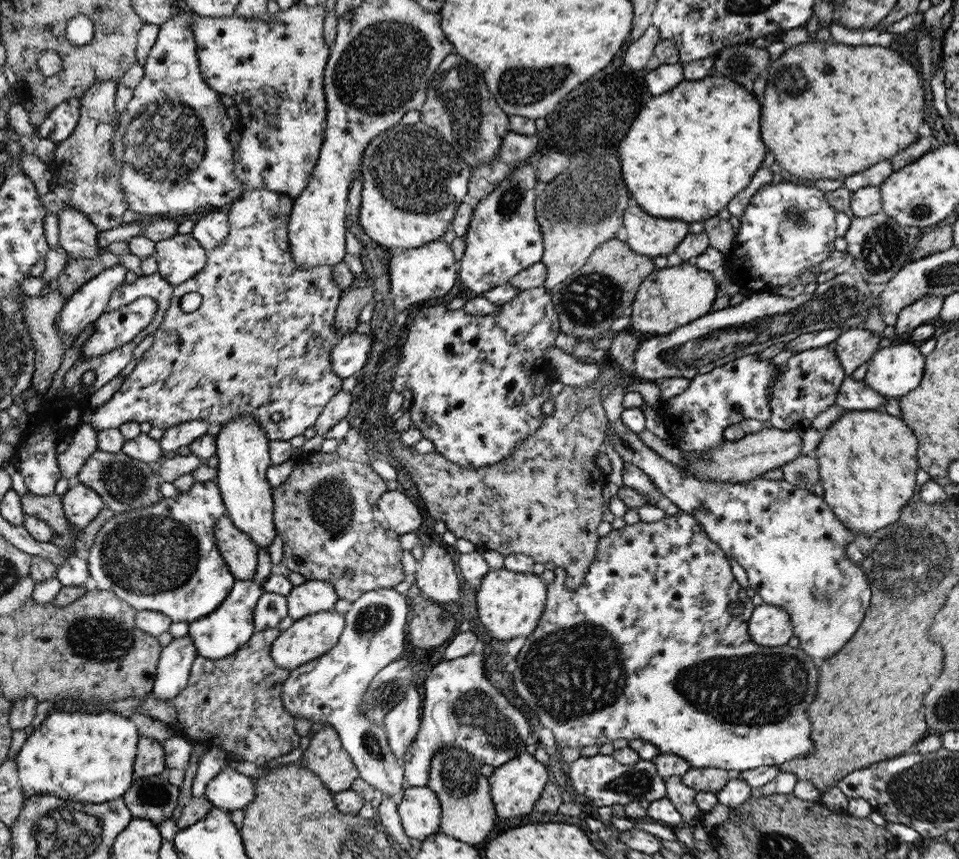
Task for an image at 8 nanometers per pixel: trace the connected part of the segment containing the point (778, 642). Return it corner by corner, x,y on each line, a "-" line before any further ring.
766,603
754,609
748,627
752,642
759,646
780,647
793,637
793,625
786,610

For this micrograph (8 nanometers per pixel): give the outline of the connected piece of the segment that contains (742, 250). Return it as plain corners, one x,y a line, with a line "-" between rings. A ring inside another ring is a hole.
776,178
775,182
757,190
740,220
740,227
735,233
734,246
728,256
727,271
740,292
767,292
782,285
793,283
802,272
817,266
836,251
835,208
830,206
825,193
816,187
799,186
789,181

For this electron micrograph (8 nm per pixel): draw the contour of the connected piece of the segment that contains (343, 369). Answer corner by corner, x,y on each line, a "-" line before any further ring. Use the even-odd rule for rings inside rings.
356,330
342,337
333,348
333,371
340,378
350,378
362,370
370,358
374,346
372,334
360,334

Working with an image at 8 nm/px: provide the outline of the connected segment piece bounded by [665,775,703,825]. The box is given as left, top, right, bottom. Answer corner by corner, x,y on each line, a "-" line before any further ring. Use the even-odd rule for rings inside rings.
672,775
665,780
665,796
682,814
682,825
691,824
700,819
702,811
698,808
695,796
698,792
683,783
683,777

